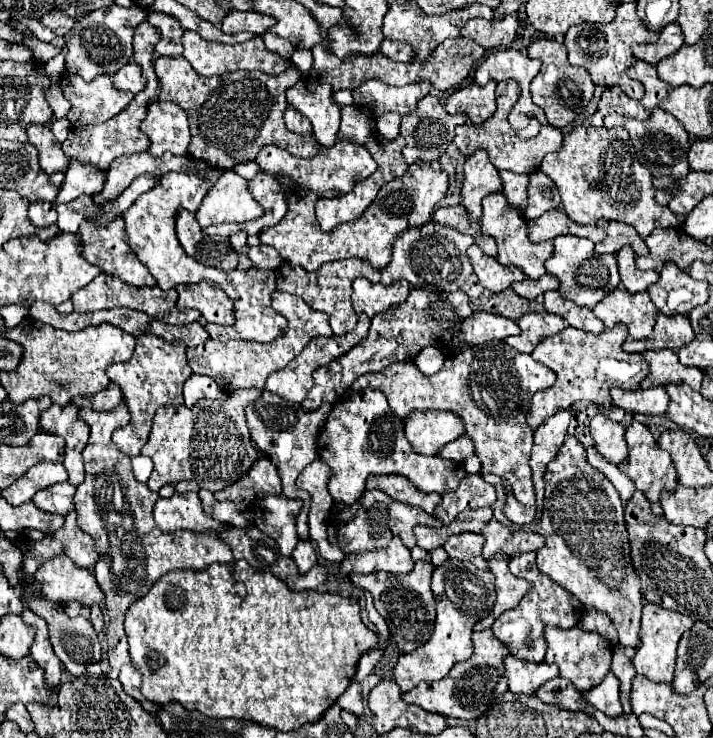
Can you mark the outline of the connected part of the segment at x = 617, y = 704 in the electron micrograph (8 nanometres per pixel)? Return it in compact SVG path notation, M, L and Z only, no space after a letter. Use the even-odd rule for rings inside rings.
M609 671L607 677L595 685L593 689L589 689L583 695L595 709L603 711L609 717L619 717L623 713L621 709L621 701L619 701L619 679Z

